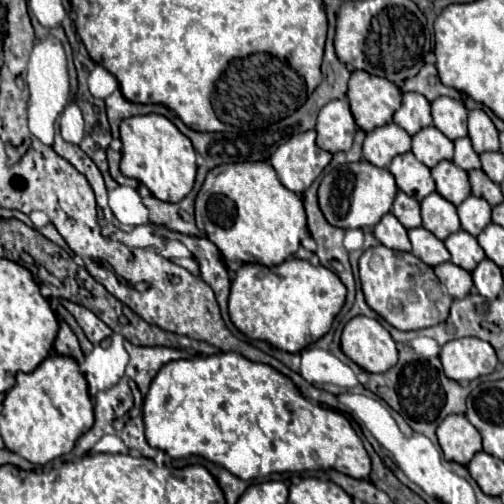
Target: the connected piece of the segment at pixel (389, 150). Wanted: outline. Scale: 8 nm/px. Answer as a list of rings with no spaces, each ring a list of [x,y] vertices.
[[[386,123],[366,133],[364,159],[376,167],[388,167],[390,161],[412,149],[412,137],[396,123]]]

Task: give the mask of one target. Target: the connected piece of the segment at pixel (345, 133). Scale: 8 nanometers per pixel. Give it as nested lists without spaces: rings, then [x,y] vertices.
[[[334,99],[320,109],[316,133],[318,133],[316,145],[330,153],[348,151],[352,147],[356,121],[346,99]]]

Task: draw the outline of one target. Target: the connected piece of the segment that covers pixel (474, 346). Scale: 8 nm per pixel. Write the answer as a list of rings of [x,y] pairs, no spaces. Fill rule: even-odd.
[[[476,337],[448,341],[440,351],[440,359],[446,377],[454,381],[472,381],[480,375],[488,375],[498,363],[492,345]]]

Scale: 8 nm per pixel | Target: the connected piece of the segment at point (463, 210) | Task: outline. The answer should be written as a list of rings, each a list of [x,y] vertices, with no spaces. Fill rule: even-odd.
[[[470,195],[458,205],[458,215],[462,229],[476,237],[490,223],[490,205],[486,199]]]

